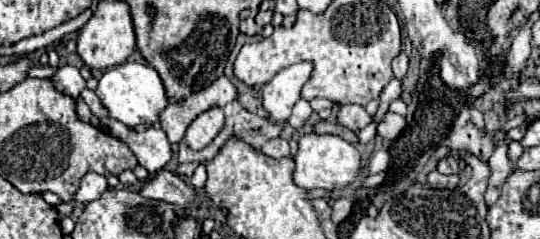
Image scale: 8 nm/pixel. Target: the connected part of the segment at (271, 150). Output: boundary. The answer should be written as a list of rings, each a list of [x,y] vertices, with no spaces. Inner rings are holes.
[[[276,137],[276,139],[270,139],[264,143],[264,147],[260,149],[262,153],[270,155],[270,157],[290,157],[290,145],[284,137]]]

